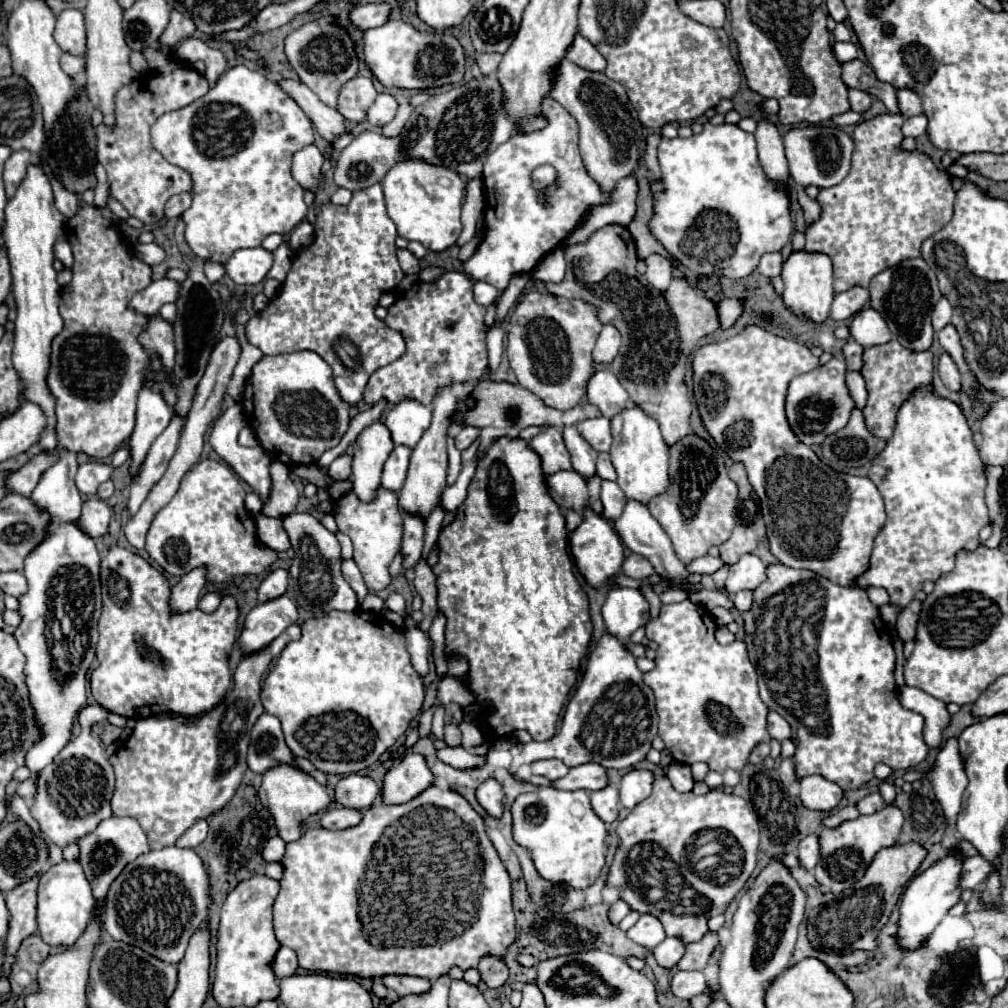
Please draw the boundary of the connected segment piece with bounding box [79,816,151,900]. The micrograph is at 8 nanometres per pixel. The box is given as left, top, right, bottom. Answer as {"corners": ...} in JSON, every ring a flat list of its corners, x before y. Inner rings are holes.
{"corners":[[111,816,107,820,103,820,91,834,87,834,85,838,79,840,79,846,81,846,79,862,85,870,87,880,91,882,93,896,97,900,107,896,107,890,109,890,111,882,119,876,119,872,129,862,133,862,139,854,147,854,151,850,139,822,135,818,117,818,117,816]]}

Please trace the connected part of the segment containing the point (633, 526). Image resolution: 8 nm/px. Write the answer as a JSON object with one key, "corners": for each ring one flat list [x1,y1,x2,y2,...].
{"corners":[[629,500,627,506,625,506,625,510,623,510,623,514,621,514,621,518,615,522,615,530,617,530,619,538,621,538,621,542,623,542,631,552,643,554,643,556,653,564,655,574,659,574,661,582,663,582,667,588,683,590,683,592,689,592,689,590,693,588,693,584,687,582,687,580,681,580,681,582,679,582,679,578,689,578,691,574,689,574,689,570,679,562,679,558,675,556,673,546,671,546,671,540,667,538,665,530,659,526,659,522,649,514,647,506]]}

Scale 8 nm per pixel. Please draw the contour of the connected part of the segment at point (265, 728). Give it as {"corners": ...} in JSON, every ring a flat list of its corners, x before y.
{"corners":[[265,712,259,716,259,720,253,726,247,764,255,774,265,774,271,766,277,766,279,762,299,768,295,764,295,756,285,744,281,722]]}

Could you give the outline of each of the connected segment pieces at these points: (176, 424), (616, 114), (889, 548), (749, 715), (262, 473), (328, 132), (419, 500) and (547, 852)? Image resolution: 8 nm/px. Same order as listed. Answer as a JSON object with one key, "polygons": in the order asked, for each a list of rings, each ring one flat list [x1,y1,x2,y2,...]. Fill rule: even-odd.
{"polygons":[[[173,414,169,426,161,432,161,436,149,448,149,454,147,454,143,466,141,466,141,472,139,472,139,476,131,484,131,496,129,496,129,504,127,504,131,516,139,510,139,506,145,500,149,488,167,470,167,464,169,464,169,460,171,460,171,456,173,456,173,452,177,448,183,424,185,424,185,416]],[[563,58,563,62,559,64,559,78,555,78,555,86,551,86,549,96,565,106,577,120,583,164,591,178,599,184,605,202,609,202,617,182,633,174,635,166,639,166,645,144,643,126,627,98,625,88,601,72,583,70]],[[933,386,917,390,901,406,895,434,873,460,869,478,883,496,887,522,877,534,869,566,855,578,855,586,885,588,891,602,903,610,923,590,923,582,935,582,951,572,959,550,977,550,979,530,989,524,983,462,961,408,939,398]],[[689,600,669,604,661,608,657,620,649,620,647,638,657,642,655,668,645,674,647,686,655,692,655,706,659,714,659,736,675,762,695,764,705,762,711,770,723,774,725,770,741,772,749,760,751,750,769,738,767,734,767,706,759,698,757,670,749,662,743,640,735,640,721,646,715,636,715,624,711,614,703,606,695,606]],[[235,402,233,406,229,406,221,416,219,420,215,422,213,430,211,430,211,436,209,436,209,442,213,446,213,450,239,474,241,480,245,480,253,490,255,494,267,502,269,494,271,494,271,476,269,476,269,464,271,464,271,458,267,456,267,452,261,448,261,446,255,446,255,448,245,448,245,446,239,446,237,444,237,434,239,430,245,426,245,416,243,416,243,408,239,402]],[[285,80,281,82,281,86,309,116,315,130,333,146,337,138,345,132,345,118,335,108,325,106,305,84,295,80]],[[449,388,439,390,439,394,433,398,433,422,417,442,417,446,411,452,409,472,405,486,399,494,399,508,403,514,423,514,423,518,429,518,431,512,439,506,443,492,447,488,447,450,445,450,445,436,451,426,449,416,457,408,457,398,451,394]],[[537,788,535,792,519,794,511,806,513,814,513,840,527,848,533,856,535,870,541,878,549,882,563,882,575,890,583,890,601,874,605,866,605,822,593,812,587,790,565,792,557,788],[535,808,537,814,531,816,527,810]]]}

